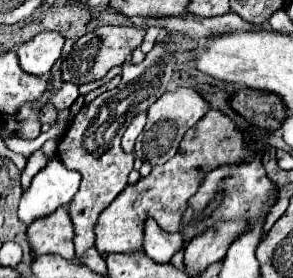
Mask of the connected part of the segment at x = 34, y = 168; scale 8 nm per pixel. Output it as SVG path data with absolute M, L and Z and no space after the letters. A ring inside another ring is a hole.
M36 150L34 154L30 154L28 164L26 164L24 172L22 172L22 188L24 190L30 186L30 180L40 172L40 168L44 168L48 162L50 162L50 158L42 150Z

